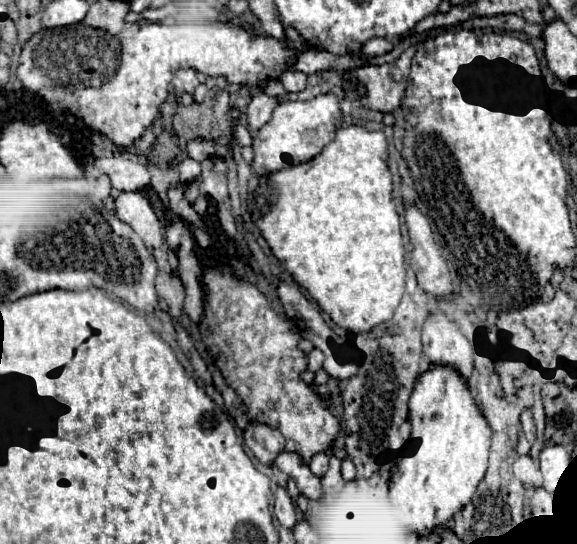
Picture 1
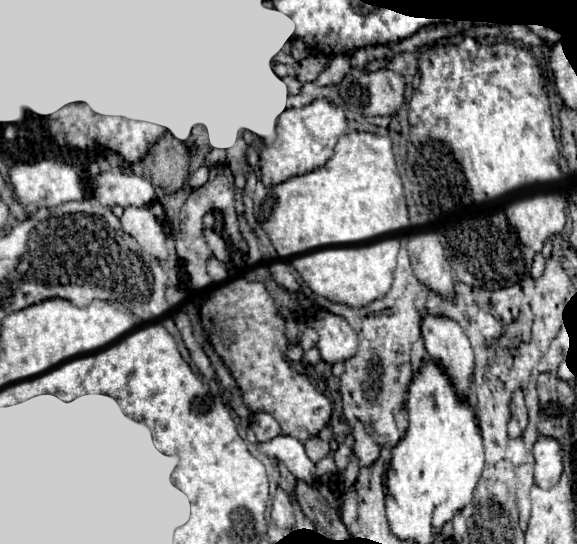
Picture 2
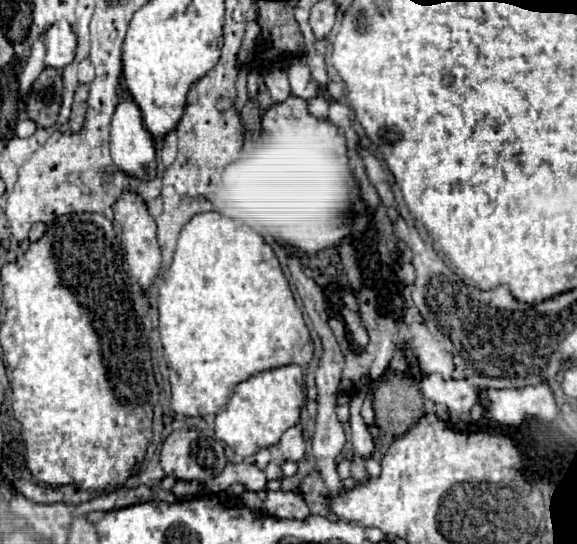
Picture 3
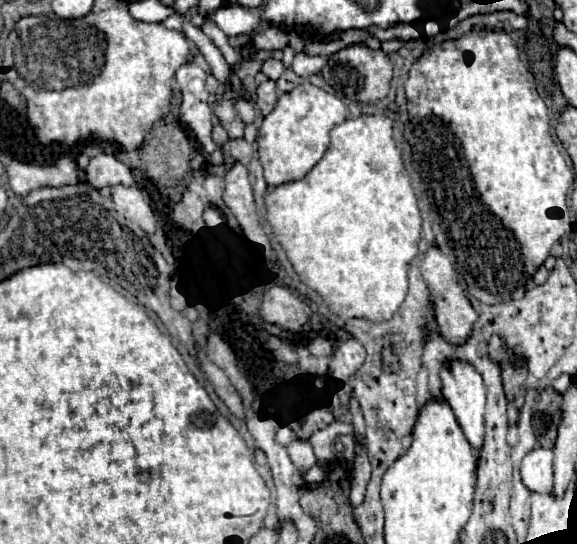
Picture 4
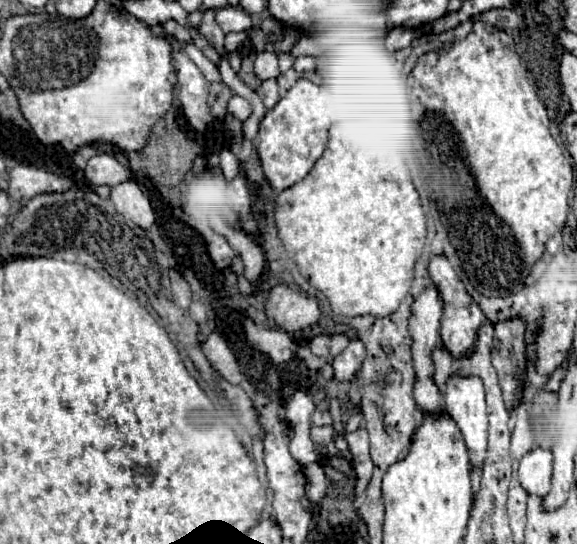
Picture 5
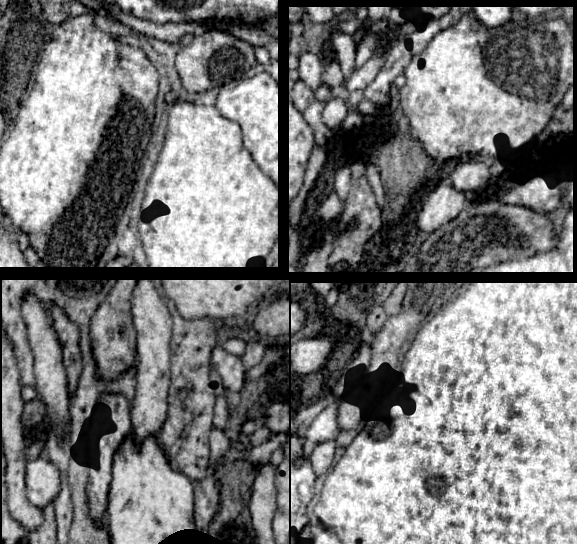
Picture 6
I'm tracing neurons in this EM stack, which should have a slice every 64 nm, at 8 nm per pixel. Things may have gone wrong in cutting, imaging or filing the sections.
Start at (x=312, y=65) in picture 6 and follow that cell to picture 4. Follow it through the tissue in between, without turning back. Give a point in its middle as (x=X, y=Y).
(x=271, y=68)

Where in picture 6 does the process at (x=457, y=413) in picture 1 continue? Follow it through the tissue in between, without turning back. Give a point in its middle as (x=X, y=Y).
(x=149, y=520)

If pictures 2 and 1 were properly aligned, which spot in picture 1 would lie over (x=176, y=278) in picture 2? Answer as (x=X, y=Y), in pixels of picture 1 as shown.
(x=170, y=263)

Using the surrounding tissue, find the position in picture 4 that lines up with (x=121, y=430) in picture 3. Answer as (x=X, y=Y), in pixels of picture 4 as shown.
(x=436, y=95)

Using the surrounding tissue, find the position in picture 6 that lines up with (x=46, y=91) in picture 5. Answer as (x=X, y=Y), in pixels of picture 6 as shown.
(x=526, y=98)

